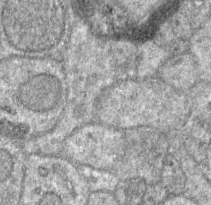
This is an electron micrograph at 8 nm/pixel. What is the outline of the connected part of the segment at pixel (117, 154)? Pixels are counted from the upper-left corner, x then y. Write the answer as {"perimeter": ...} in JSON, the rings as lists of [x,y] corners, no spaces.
{"perimeter":[[[95,120],[79,127],[64,140],[62,155],[75,164],[111,170],[123,157],[125,147],[123,130]]]}

